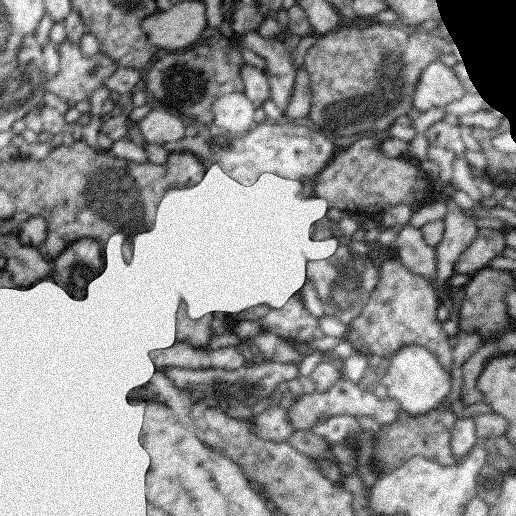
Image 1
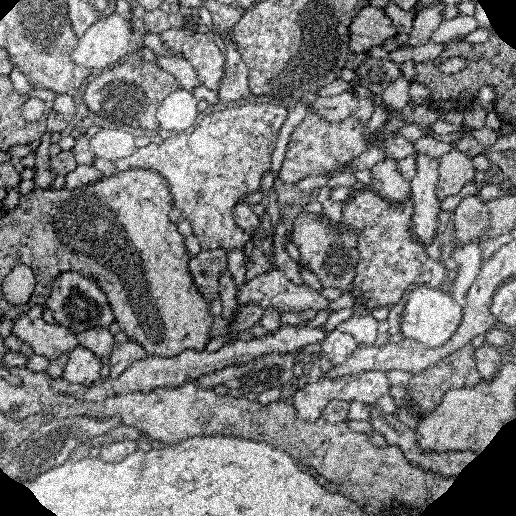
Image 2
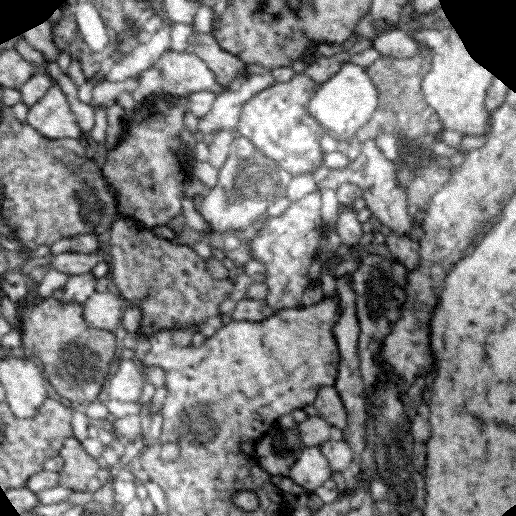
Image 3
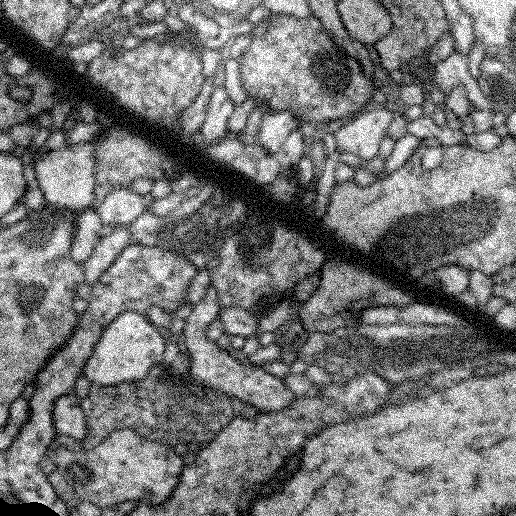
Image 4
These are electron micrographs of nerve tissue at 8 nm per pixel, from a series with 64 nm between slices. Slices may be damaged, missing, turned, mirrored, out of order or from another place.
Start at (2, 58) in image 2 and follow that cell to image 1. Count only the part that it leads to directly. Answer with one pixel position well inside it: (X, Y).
(75, 29)

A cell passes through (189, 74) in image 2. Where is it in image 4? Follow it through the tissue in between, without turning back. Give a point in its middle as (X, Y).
(236, 122)

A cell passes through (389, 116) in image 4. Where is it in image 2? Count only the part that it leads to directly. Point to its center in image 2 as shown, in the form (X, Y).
(112, 143)

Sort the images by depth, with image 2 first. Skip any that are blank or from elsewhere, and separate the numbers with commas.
2, 1, 3, 4

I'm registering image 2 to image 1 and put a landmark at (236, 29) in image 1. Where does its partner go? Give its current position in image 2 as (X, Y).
(157, 31)

